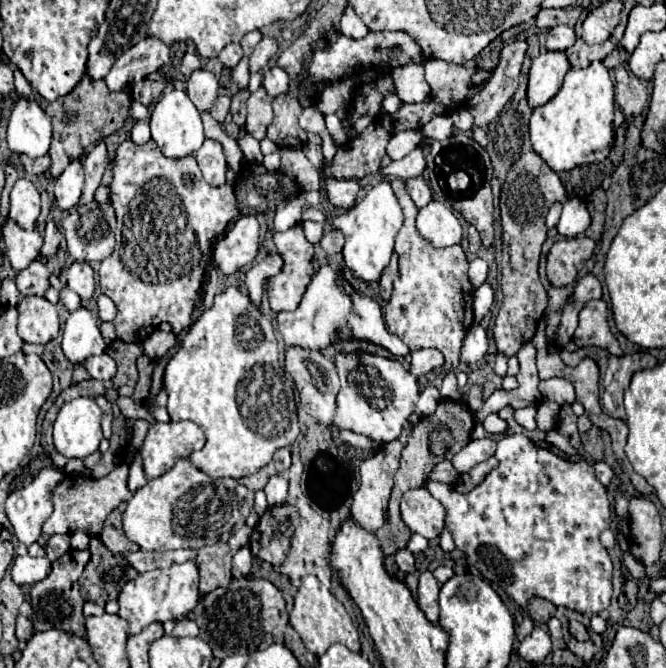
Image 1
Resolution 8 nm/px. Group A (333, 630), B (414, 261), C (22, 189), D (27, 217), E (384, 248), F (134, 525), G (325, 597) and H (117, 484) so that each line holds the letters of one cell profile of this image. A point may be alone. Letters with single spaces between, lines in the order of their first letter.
A G
B
C D
E
F
H

